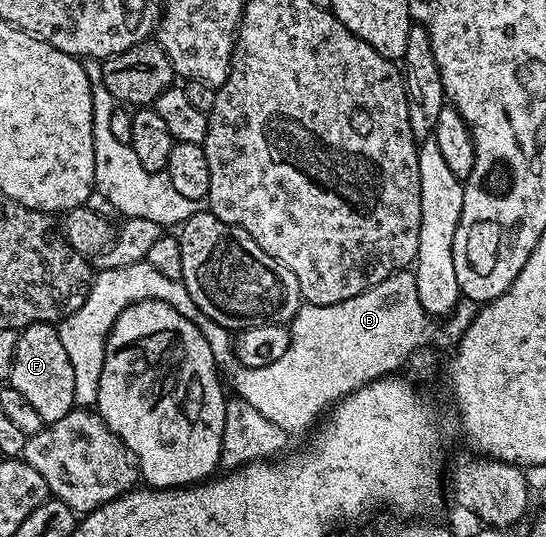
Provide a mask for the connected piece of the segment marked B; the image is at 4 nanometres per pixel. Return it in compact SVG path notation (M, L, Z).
M145 259L130 263L130 267L99 270L92 278L92 287L82 307L59 322L62 347L70 358L70 367L74 367L77 406L95 406L108 333L118 315L139 301L161 301L174 307L178 315L186 315L186 319L202 331L206 343L210 343L210 355L214 355L217 370L232 376L235 396L250 403L250 407L256 408L270 419L270 423L282 427L282 431L290 435L307 434L332 404L368 382L395 374L400 370L398 368L409 362L412 354L427 346L424 344L432 333L432 321L420 303L418 289L400 289L400 277L394 273L382 283L342 303L301 302L299 311L288 325L291 343L285 354L276 364L251 369L238 363L230 330L214 323L214 319L201 311L198 303L190 299L190 291L186 291L183 281L166 279L166 275L154 271Z

